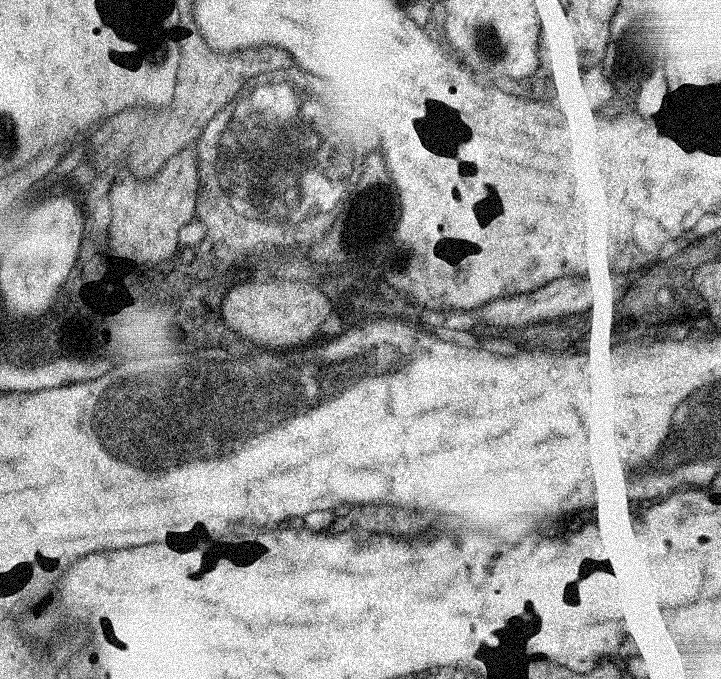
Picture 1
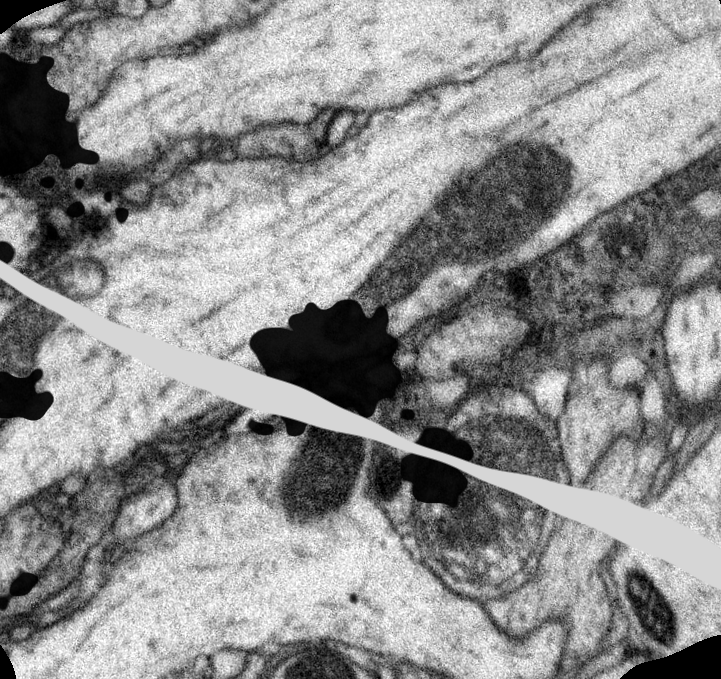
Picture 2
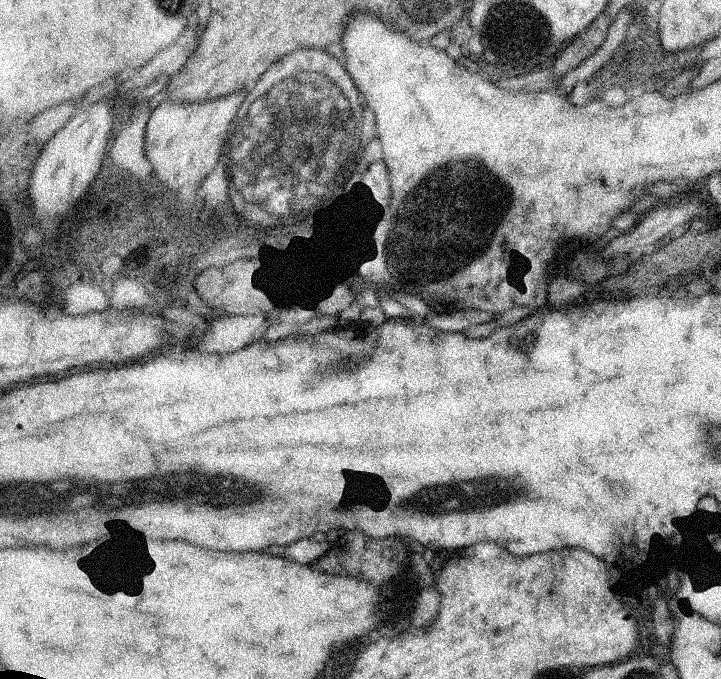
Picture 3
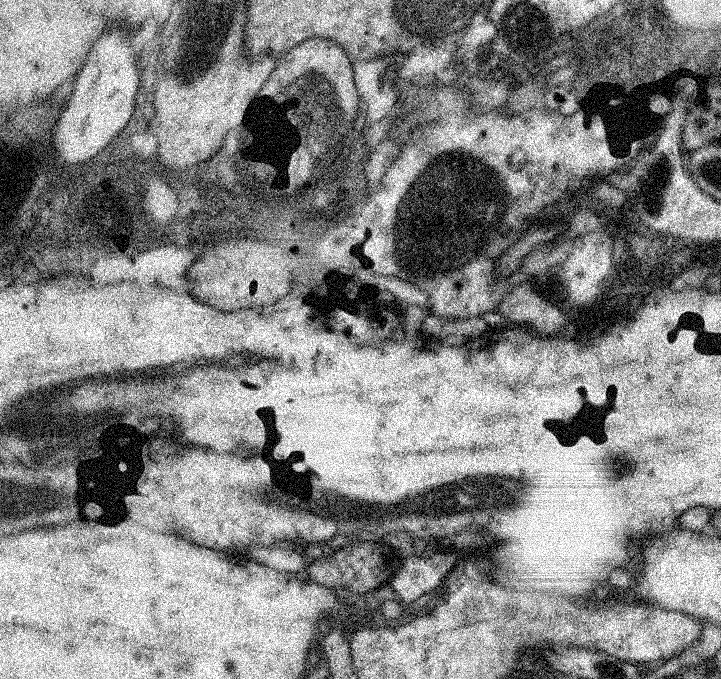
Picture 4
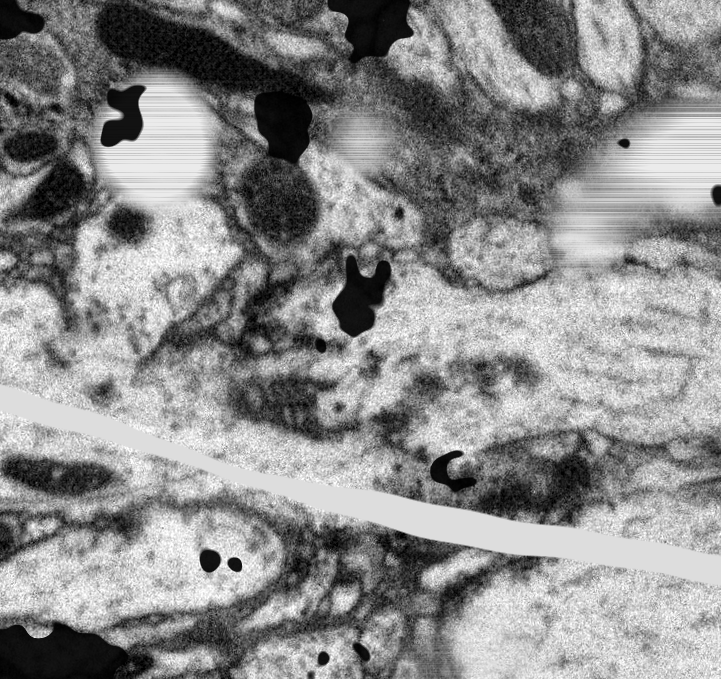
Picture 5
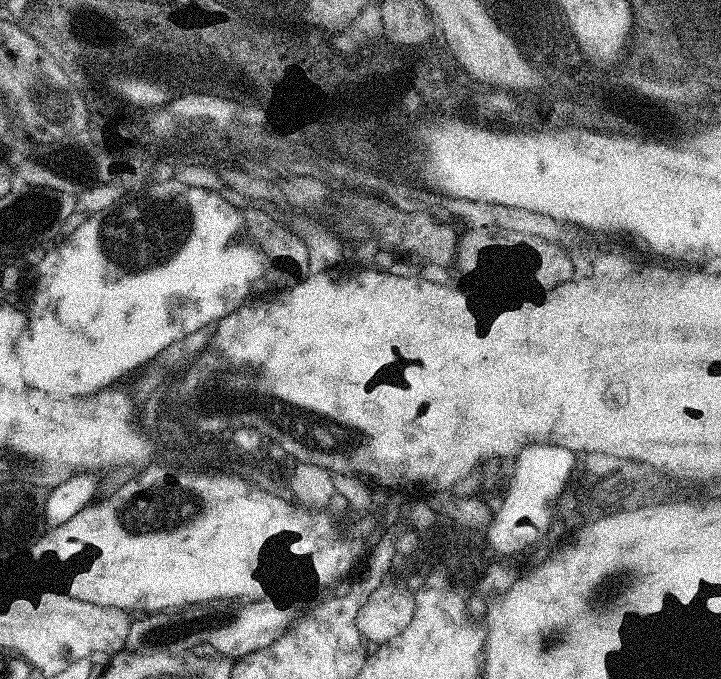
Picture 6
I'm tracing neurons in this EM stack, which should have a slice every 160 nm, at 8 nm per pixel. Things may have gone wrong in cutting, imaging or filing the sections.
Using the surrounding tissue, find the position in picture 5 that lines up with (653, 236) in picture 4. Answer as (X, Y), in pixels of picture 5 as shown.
(71, 219)

